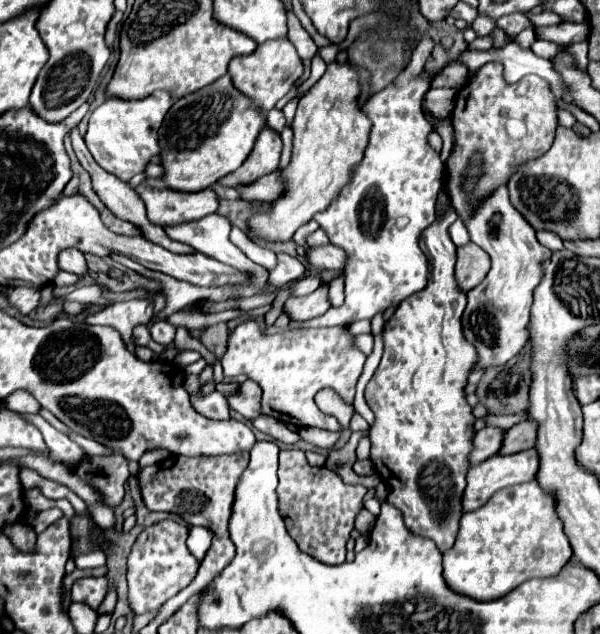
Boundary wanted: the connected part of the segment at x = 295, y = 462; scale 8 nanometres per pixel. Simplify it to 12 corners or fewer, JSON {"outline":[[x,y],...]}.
{"outline":[[280,451],[279,513],[301,552],[343,564],[365,486]]}

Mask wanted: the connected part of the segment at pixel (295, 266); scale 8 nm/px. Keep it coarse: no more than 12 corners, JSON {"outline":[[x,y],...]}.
{"outline":[[277,252],[277,266],[269,272],[271,286],[297,280],[305,266],[297,256]]}

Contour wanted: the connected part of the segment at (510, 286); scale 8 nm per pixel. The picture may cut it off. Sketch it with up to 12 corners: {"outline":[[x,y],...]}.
{"outline":[[507,186],[465,220],[491,256],[467,292],[465,338],[479,366],[529,340],[533,290],[553,254]]}

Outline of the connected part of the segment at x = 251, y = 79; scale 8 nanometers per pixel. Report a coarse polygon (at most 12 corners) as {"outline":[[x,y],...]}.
{"outline":[[289,38],[229,62],[237,90],[269,112],[301,78]]}

